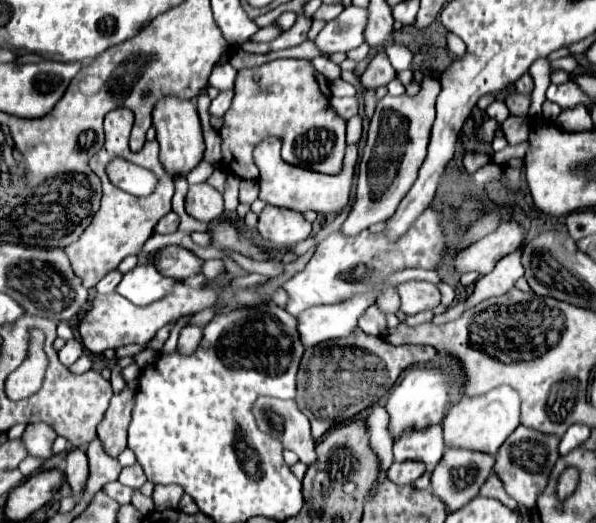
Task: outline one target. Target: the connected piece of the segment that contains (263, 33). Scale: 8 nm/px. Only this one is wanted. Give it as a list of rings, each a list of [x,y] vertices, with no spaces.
[[[271,25],[260,28],[251,40],[255,42],[269,42],[277,38],[280,34],[281,30],[276,25]]]

